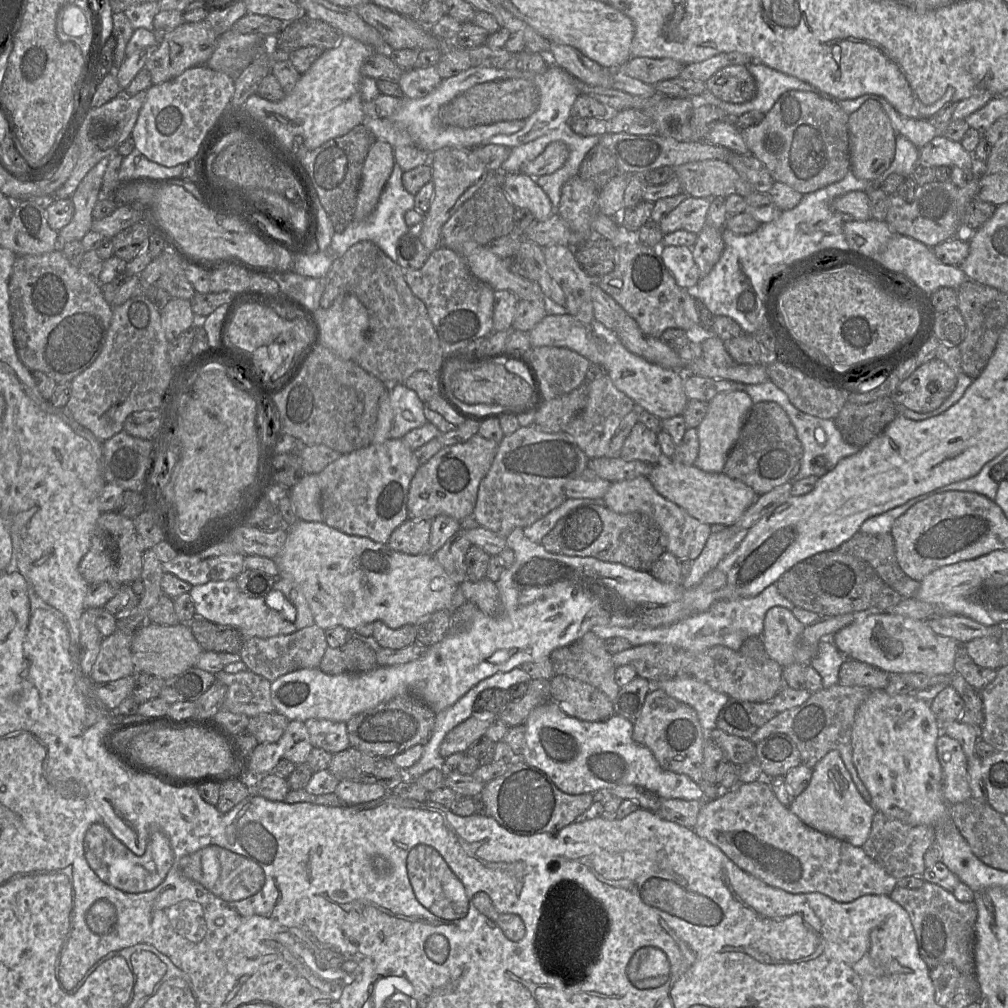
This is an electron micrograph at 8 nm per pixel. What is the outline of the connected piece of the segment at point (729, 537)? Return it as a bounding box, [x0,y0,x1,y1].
[683,524,748,588]

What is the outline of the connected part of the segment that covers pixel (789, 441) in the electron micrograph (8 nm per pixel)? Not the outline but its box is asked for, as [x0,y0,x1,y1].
[723,403,803,495]

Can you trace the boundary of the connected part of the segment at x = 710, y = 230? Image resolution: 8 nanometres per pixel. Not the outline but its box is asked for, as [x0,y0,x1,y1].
[691,225,725,277]

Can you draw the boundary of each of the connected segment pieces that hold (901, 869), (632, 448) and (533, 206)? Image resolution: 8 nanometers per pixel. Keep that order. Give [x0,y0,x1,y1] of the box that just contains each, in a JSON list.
[[863,811,936,880],[620,421,663,465],[502,171,553,221]]

